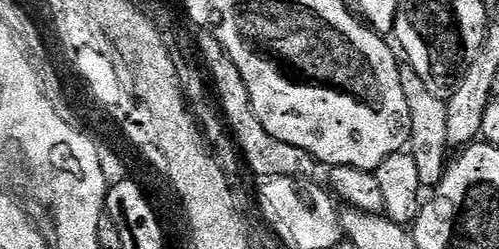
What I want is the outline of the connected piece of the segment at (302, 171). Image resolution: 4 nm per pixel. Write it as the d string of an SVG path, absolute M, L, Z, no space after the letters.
M201 29L199 33L199 57L200 54L204 57L205 63L203 62L203 65L210 75L215 97L218 99L221 108L227 110L232 125L236 128L236 134L239 135L243 161L249 166L255 167L259 179L270 176L311 179L315 175L312 173L318 169L316 159L312 157L310 152L306 152L302 148L294 148L294 144L282 144L282 140L274 140L274 136L270 136L270 132L266 132L266 128L262 128L258 116L254 116L254 108L250 104L250 92L246 88L246 80L242 80L242 72L238 72L238 64L234 64L234 60L230 60L226 48L222 48L220 41L209 30Z

